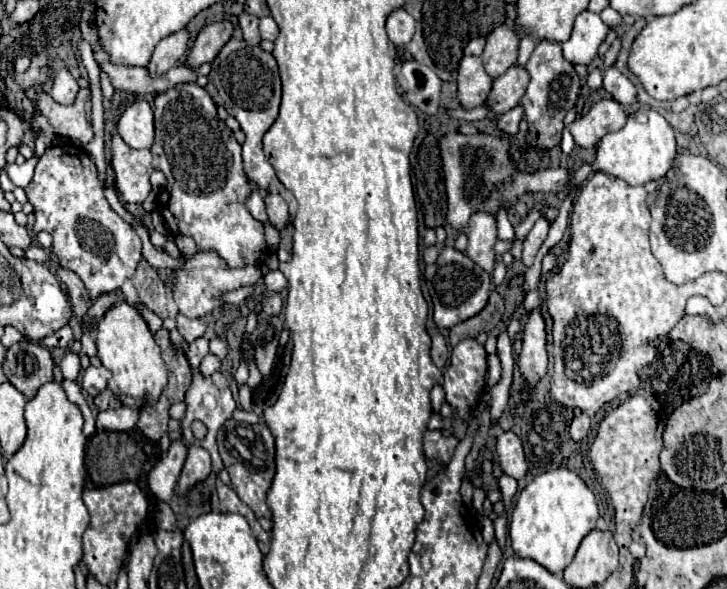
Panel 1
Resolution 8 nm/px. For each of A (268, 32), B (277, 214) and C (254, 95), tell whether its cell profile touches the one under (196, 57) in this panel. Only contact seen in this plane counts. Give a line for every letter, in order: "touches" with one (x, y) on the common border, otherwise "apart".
A: apart
B: apart
C: touches (220, 48)

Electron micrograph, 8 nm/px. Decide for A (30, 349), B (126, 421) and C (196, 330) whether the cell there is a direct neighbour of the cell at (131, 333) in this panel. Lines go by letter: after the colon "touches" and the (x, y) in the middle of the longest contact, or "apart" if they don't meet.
A: apart
B: touches (131, 406)
C: apart

